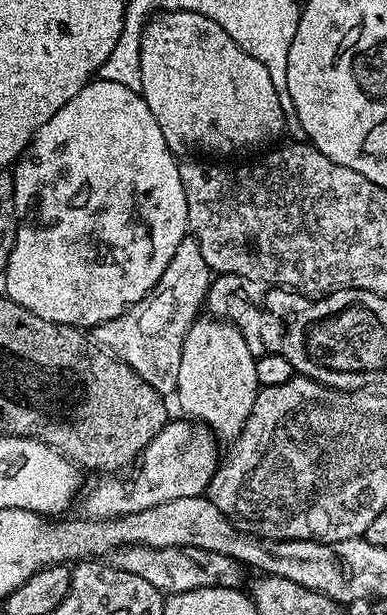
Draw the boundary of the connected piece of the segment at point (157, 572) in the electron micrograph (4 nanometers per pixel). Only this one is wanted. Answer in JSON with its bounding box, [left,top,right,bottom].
[112,547,243,595]

